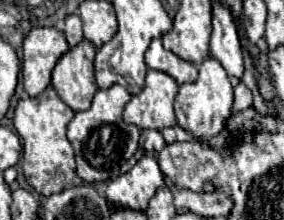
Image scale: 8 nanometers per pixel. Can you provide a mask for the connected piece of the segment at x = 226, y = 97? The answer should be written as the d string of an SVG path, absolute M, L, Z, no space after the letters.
M214 57L204 59L204 63L198 69L196 83L180 85L180 91L178 91L176 103L174 103L174 113L176 113L178 125L182 129L190 131L204 147L210 147L210 139L224 131L226 121L232 115L232 85L230 85L226 71Z

